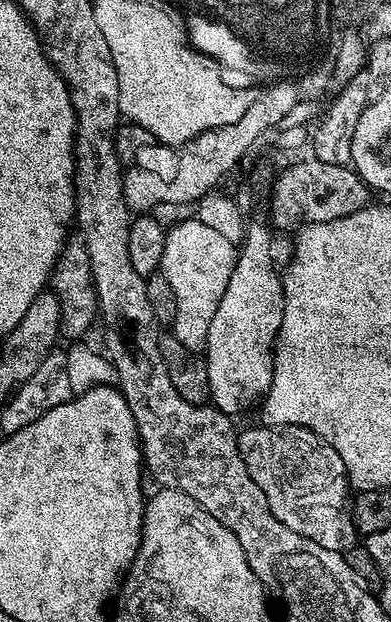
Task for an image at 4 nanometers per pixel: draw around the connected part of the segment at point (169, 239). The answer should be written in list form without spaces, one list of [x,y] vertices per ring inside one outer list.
[[[190,216],[167,229],[160,272],[167,278],[175,293],[176,316],[172,334],[180,340],[180,344],[184,344],[184,348],[197,354],[205,351],[208,328],[212,325],[212,316],[216,316],[216,308],[224,297],[224,288],[228,288],[235,257],[235,243],[223,237],[220,230],[202,224],[196,216]]]

